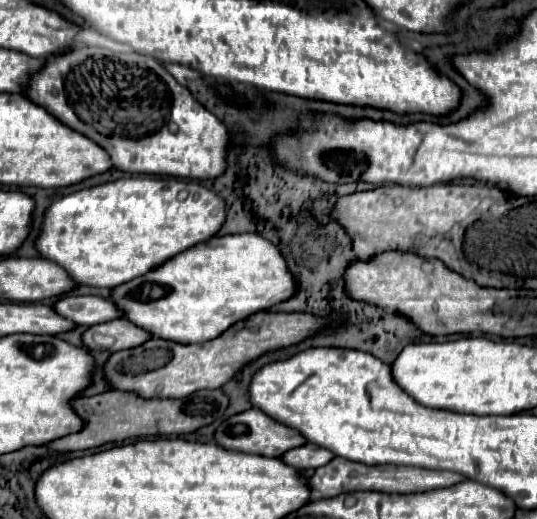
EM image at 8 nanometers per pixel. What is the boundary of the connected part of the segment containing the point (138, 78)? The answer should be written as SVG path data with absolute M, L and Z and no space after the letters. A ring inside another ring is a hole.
M70 46L64 52L52 54L44 60L42 68L28 76L24 96L48 114L58 118L64 126L84 134L100 148L104 148L112 160L112 166L128 174L156 174L176 178L214 178L224 172L224 156L228 130L212 116L186 86L178 84L176 78L154 58L142 54L112 52L98 46Z

